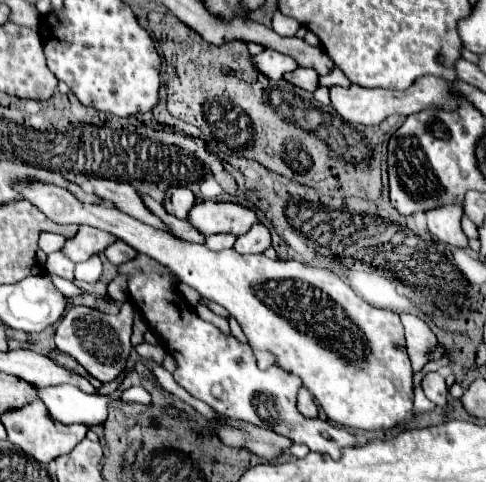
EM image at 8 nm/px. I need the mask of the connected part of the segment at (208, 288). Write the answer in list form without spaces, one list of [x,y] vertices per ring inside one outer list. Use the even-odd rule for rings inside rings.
[[[30,182],[30,184],[18,184],[16,190],[54,222],[88,224],[118,236],[140,254],[146,254],[154,258],[158,264],[168,266],[180,282],[192,286],[202,298],[208,298],[224,306],[244,330],[248,344],[254,350],[258,366],[268,368],[276,364],[282,370],[298,376],[302,384],[310,390],[310,394],[320,402],[320,406],[324,408],[326,416],[332,422],[350,426],[350,428],[360,428],[360,430],[392,430],[396,426],[406,426],[416,418],[414,386],[412,386],[414,372],[406,352],[404,328],[400,324],[398,314],[386,308],[370,306],[334,270],[308,266],[298,260],[288,260],[288,262],[270,260],[264,254],[244,256],[244,254],[238,254],[236,250],[212,252],[202,244],[186,242],[166,234],[164,230],[146,226],[140,220],[112,206],[84,206],[72,194],[68,194],[68,190],[58,186]]]

